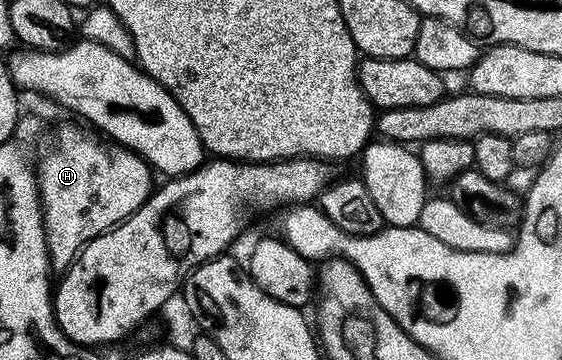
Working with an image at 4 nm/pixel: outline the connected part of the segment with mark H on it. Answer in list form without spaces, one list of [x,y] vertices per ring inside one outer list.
[[[77,125],[59,126],[53,137],[53,146],[42,155],[41,162],[35,165],[37,188],[41,194],[41,214],[45,217],[49,263],[54,270],[60,271],[68,270],[88,241],[114,229],[120,221],[127,220],[131,214],[139,211],[139,207],[143,207],[155,188],[154,170],[141,156],[119,144],[106,143],[96,132]]]

